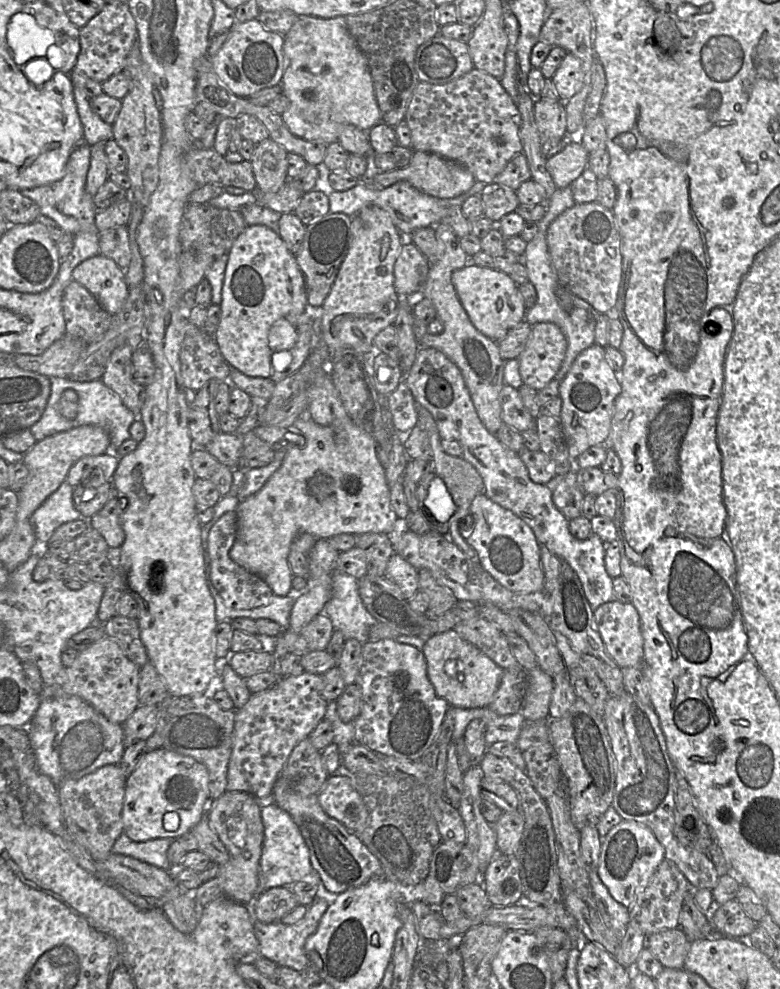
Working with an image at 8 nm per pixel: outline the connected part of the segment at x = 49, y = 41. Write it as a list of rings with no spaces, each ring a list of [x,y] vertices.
[[[18,12],[11,17],[6,44],[13,61],[21,69],[31,62],[44,59],[48,48],[54,43],[52,31],[39,26],[34,16]]]

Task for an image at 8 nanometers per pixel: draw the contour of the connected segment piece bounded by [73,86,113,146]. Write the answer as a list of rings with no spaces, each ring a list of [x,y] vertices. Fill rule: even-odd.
[[[73,86],[73,95],[80,121],[83,125],[84,141],[88,145],[112,139],[112,125],[104,122],[91,108],[89,99],[81,89]]]

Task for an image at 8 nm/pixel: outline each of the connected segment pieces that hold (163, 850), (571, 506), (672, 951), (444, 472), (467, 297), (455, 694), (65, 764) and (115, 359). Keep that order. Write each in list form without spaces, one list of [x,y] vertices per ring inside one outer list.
[[[124,832],[115,841],[112,851],[133,857],[140,861],[168,870],[172,867],[167,858],[167,850],[171,840],[157,838],[145,842],[132,841]]]
[[[577,469],[571,470],[561,476],[555,476],[546,485],[552,489],[554,505],[567,520],[582,515],[581,505],[585,494],[578,485]]]
[[[681,928],[666,929],[646,937],[646,947],[666,968],[682,969],[691,940]]]
[[[417,406],[418,414],[418,425],[420,425],[428,434],[430,447],[432,451],[432,459],[434,464],[434,473],[436,476],[442,479],[452,500],[455,504],[455,512],[451,516],[448,522],[448,537],[449,539],[457,545],[461,551],[470,559],[478,560],[476,551],[465,541],[465,539],[460,534],[460,522],[464,526],[467,514],[470,512],[470,505],[473,499],[484,493],[484,483],[482,477],[474,468],[474,466],[465,460],[463,457],[457,457],[447,454],[441,446],[441,437],[436,425],[436,422],[431,415],[431,413],[423,406]]]
[[[469,262],[452,273],[457,296],[475,328],[486,337],[499,342],[510,330],[525,320],[527,309],[513,279],[496,268],[486,268]]]
[[[454,630],[434,634],[425,639],[421,651],[427,665],[427,676],[439,697],[456,708],[488,707],[504,669]]]
[[[75,695],[61,698],[42,698],[41,704],[26,726],[38,767],[58,786],[66,780],[77,780],[105,765],[120,765],[125,751],[123,725],[110,722],[90,704]]]
[[[128,343],[116,348],[108,360],[101,381],[118,394],[129,410],[139,415],[144,386],[133,378],[131,357],[132,349]]]

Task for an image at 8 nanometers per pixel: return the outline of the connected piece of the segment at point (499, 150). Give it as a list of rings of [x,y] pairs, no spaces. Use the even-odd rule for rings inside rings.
[[[473,68],[467,74],[446,84],[418,82],[405,114],[411,131],[412,149],[431,152],[457,162],[470,171],[476,181],[489,184],[514,156],[523,153],[520,138],[521,114],[515,101],[505,91],[500,79]]]

